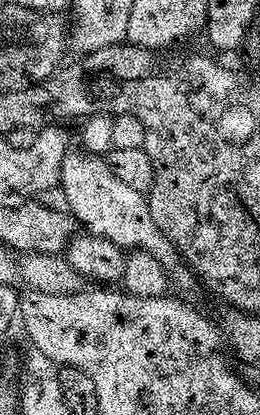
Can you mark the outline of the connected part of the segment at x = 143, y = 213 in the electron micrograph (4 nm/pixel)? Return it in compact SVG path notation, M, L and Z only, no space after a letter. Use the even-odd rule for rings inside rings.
M67 155L64 159L60 188L68 199L68 207L72 207L75 222L85 232L108 239L124 251L150 253L166 268L175 286L186 289L190 284L195 284L194 274L174 252L174 245L160 231L160 227L156 227L149 200L140 191L132 191L132 187L120 183L110 169L109 160L98 155L74 156Z

